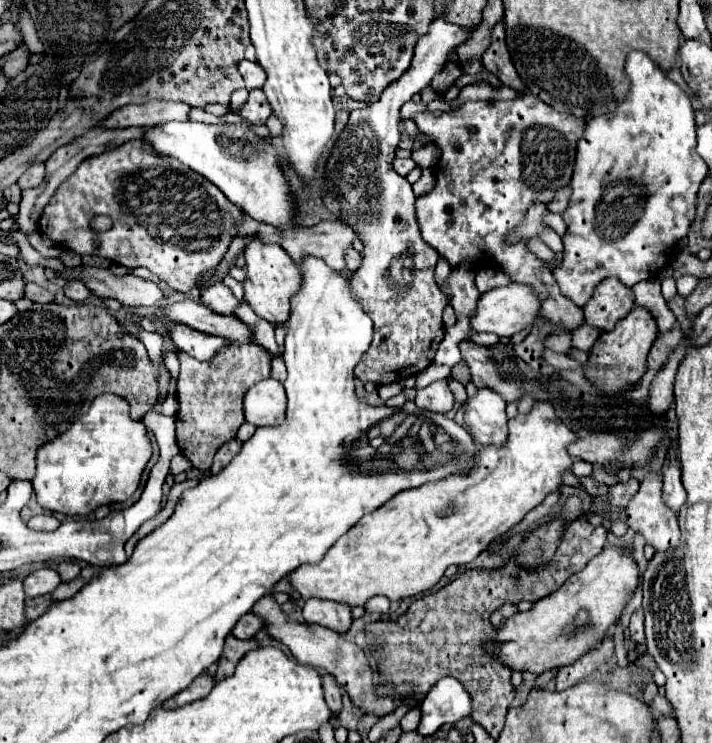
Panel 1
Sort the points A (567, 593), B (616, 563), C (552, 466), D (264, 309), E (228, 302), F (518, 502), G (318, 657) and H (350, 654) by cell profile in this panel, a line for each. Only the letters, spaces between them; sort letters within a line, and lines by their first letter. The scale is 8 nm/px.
A B
C F
D
E
G H

